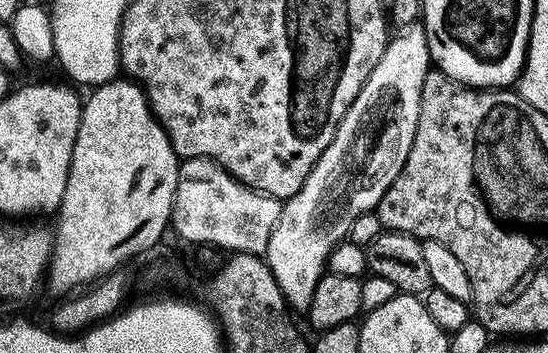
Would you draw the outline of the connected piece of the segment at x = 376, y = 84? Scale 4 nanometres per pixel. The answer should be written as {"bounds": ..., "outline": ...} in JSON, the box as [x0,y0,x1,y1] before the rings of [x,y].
{"bounds":[265,24,433,311],"outline":[[[422,24],[404,29],[395,36],[390,38],[381,63],[377,63],[361,95],[357,95],[353,107],[339,124],[333,143],[327,148],[325,155],[321,155],[313,175],[309,175],[299,194],[283,205],[283,214],[273,231],[273,239],[269,239],[265,260],[281,287],[283,298],[292,310],[306,311],[311,308],[317,283],[321,283],[328,272],[331,254],[337,246],[350,238],[353,223],[364,220],[378,210],[389,187],[393,187],[393,183],[397,183],[397,179],[405,171],[409,151],[413,151],[413,139],[417,139],[417,123],[421,119],[421,87],[425,87],[425,79],[432,72],[433,62],[427,31]]]}

